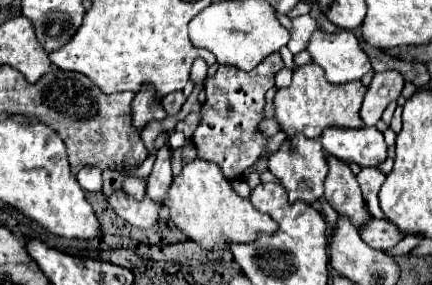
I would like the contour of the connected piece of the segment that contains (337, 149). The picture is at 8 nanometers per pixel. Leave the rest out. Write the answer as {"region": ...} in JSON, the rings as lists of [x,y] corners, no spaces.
{"region":[[[375,127],[363,129],[339,129],[323,133],[323,149],[345,163],[357,163],[359,167],[379,167],[387,159],[387,145],[383,133]]]}

